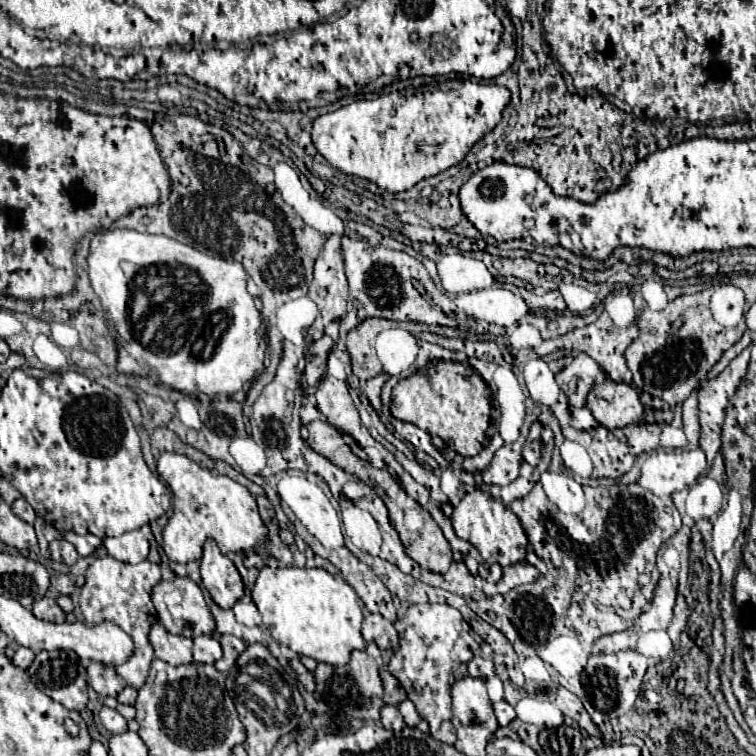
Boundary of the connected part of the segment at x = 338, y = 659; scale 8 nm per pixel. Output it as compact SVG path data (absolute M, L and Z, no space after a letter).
M265 566L253 588L253 602L257 604L263 616L263 626L271 636L279 644L287 644L299 656L343 666L349 662L353 650L365 648L365 640L361 636L363 614L359 596L341 576L331 576L321 568Z

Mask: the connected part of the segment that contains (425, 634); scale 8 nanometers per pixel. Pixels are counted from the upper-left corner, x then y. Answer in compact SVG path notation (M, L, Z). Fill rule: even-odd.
M415 604L407 610L405 618L405 632L401 636L401 646L393 654L389 662L389 672L401 682L401 686L407 692L407 698L415 704L419 716L429 722L431 726L431 736L439 742L453 744L457 740L455 728L451 724L451 686L455 680L467 676L467 662L473 658L475 650L480 646L470 635L470 625L463 620L461 612L451 608L449 604Z

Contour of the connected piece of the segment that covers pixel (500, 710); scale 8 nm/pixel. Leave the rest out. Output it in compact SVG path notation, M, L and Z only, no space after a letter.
M505 700L495 702L495 704L493 704L493 708L495 708L495 716L497 716L499 726L507 726L507 724L515 718L515 710L513 710L513 706L511 706L511 704L507 704Z

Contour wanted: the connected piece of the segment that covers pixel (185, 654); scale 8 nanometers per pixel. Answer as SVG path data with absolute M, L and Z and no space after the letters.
M155 622L149 634L149 640L155 648L155 656L171 666L179 666L179 664L191 664L193 656L193 640L185 638L185 636L173 636L165 630L165 626L161 622Z

